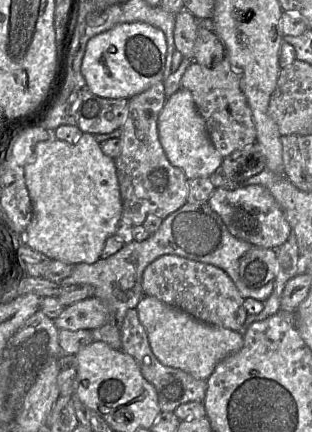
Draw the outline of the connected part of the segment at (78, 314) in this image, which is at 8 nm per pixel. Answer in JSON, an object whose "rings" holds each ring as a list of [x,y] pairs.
{"rings":[[[88,297],[73,303],[54,319],[56,327],[67,330],[96,329],[108,321],[108,309],[96,297]]]}

